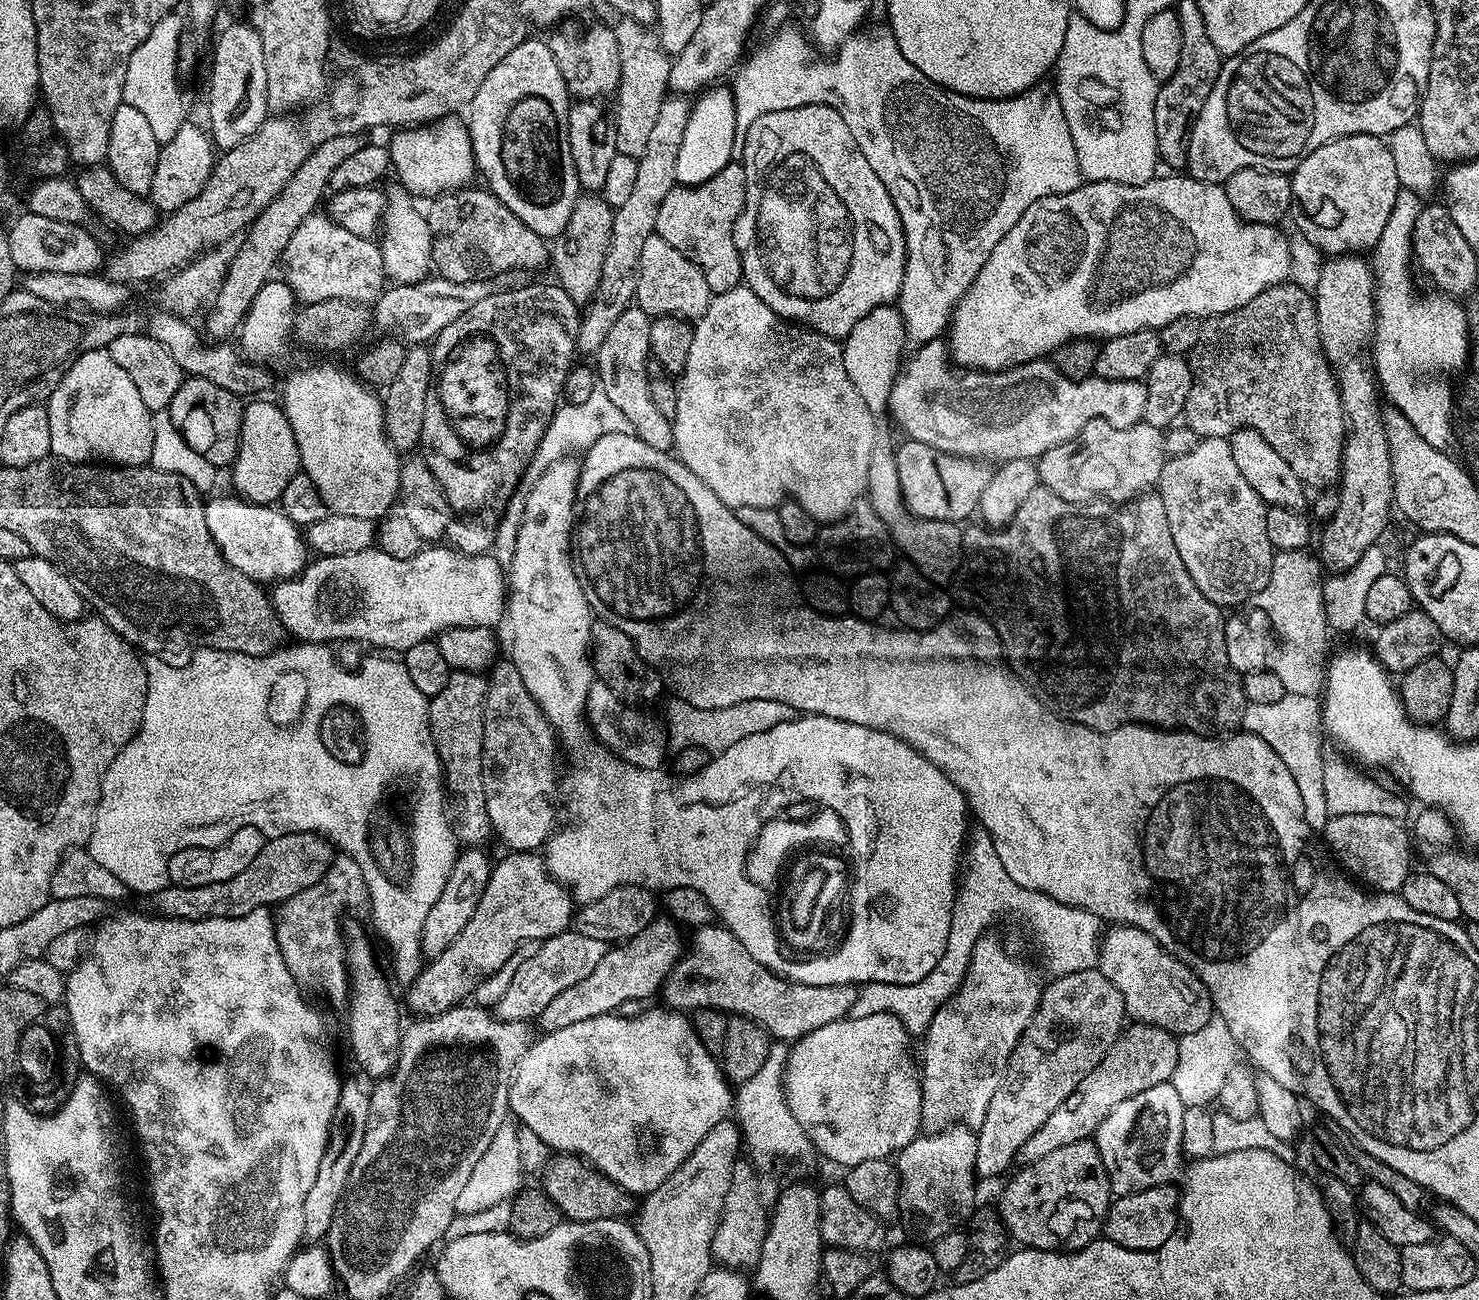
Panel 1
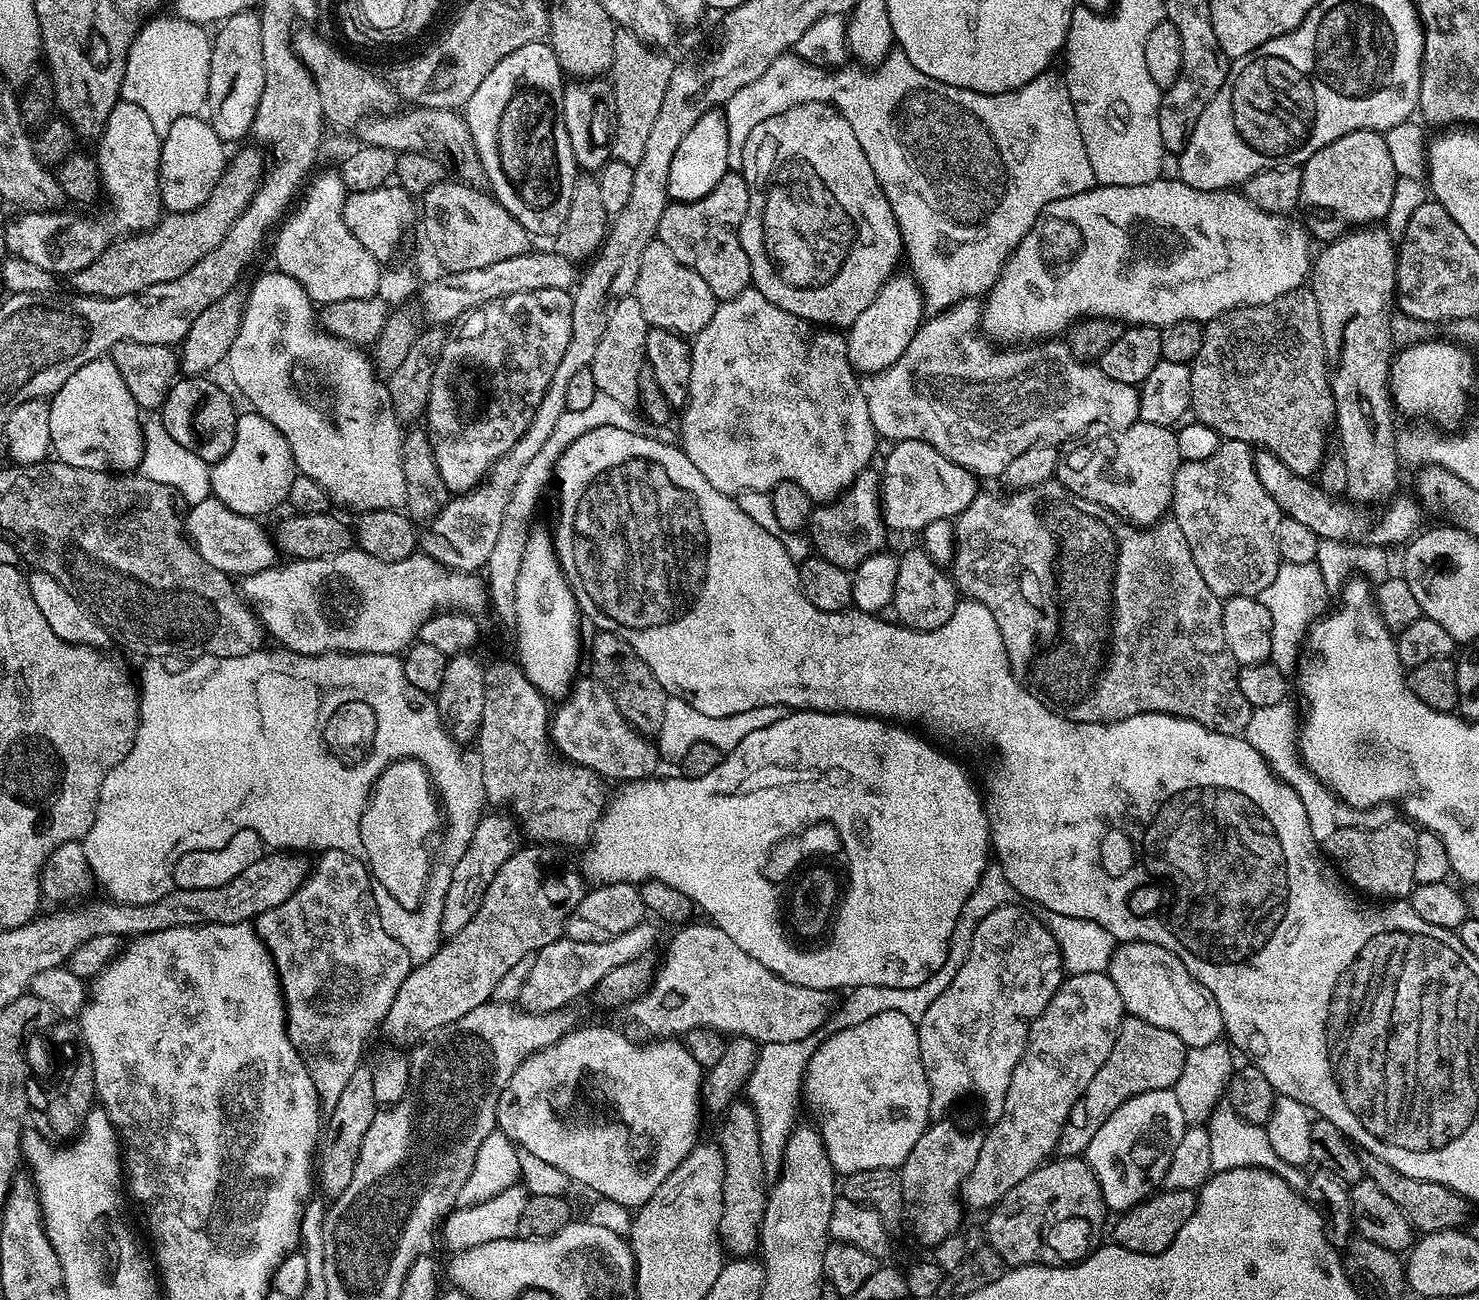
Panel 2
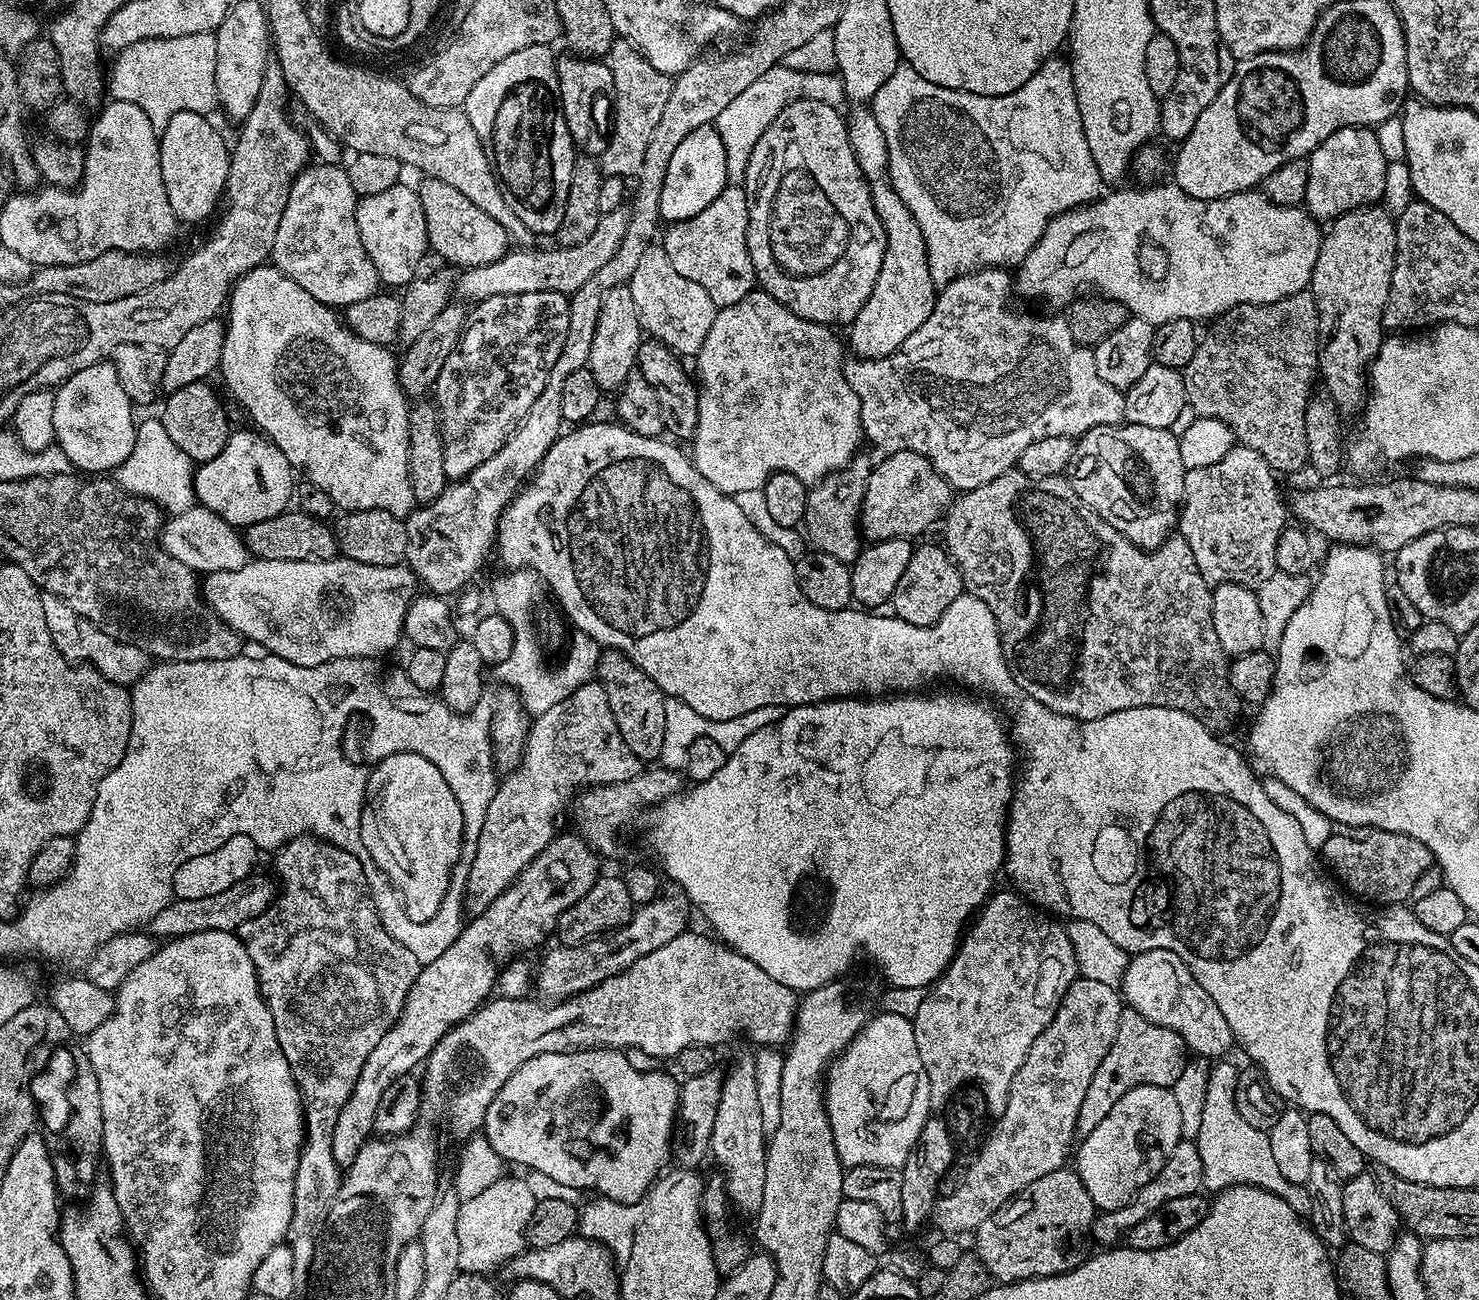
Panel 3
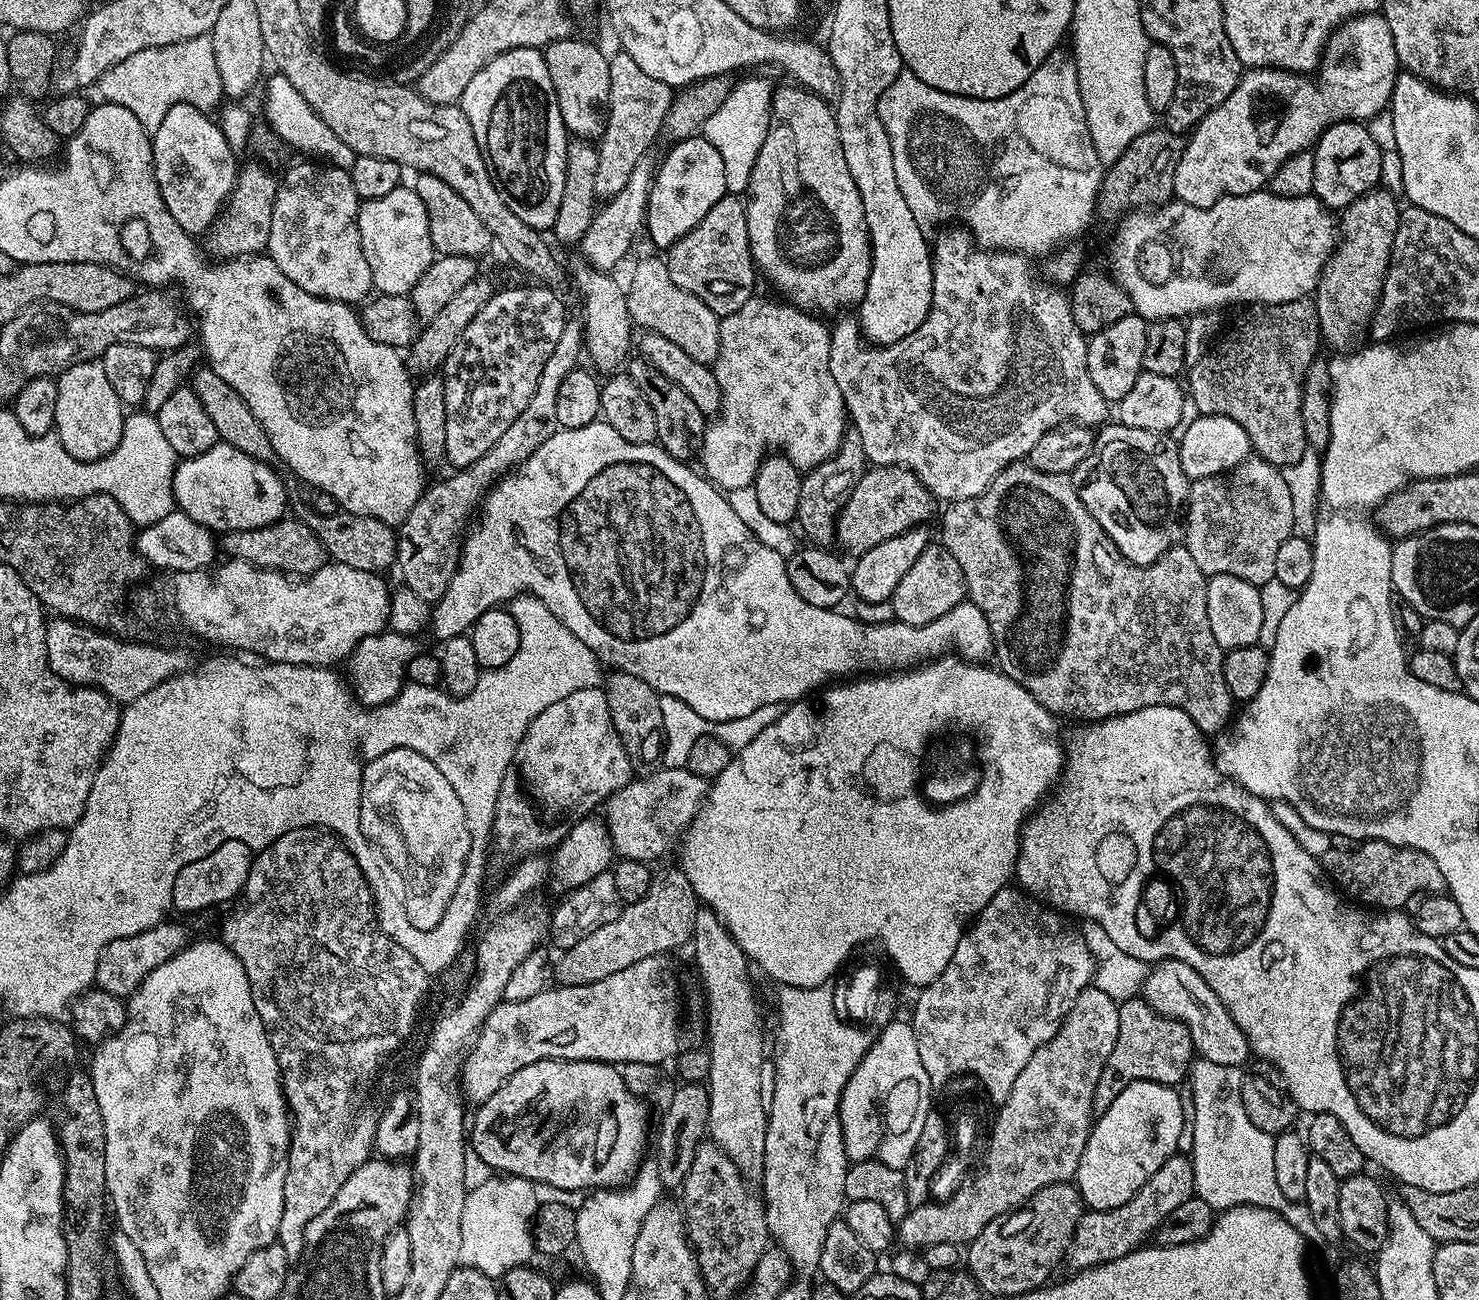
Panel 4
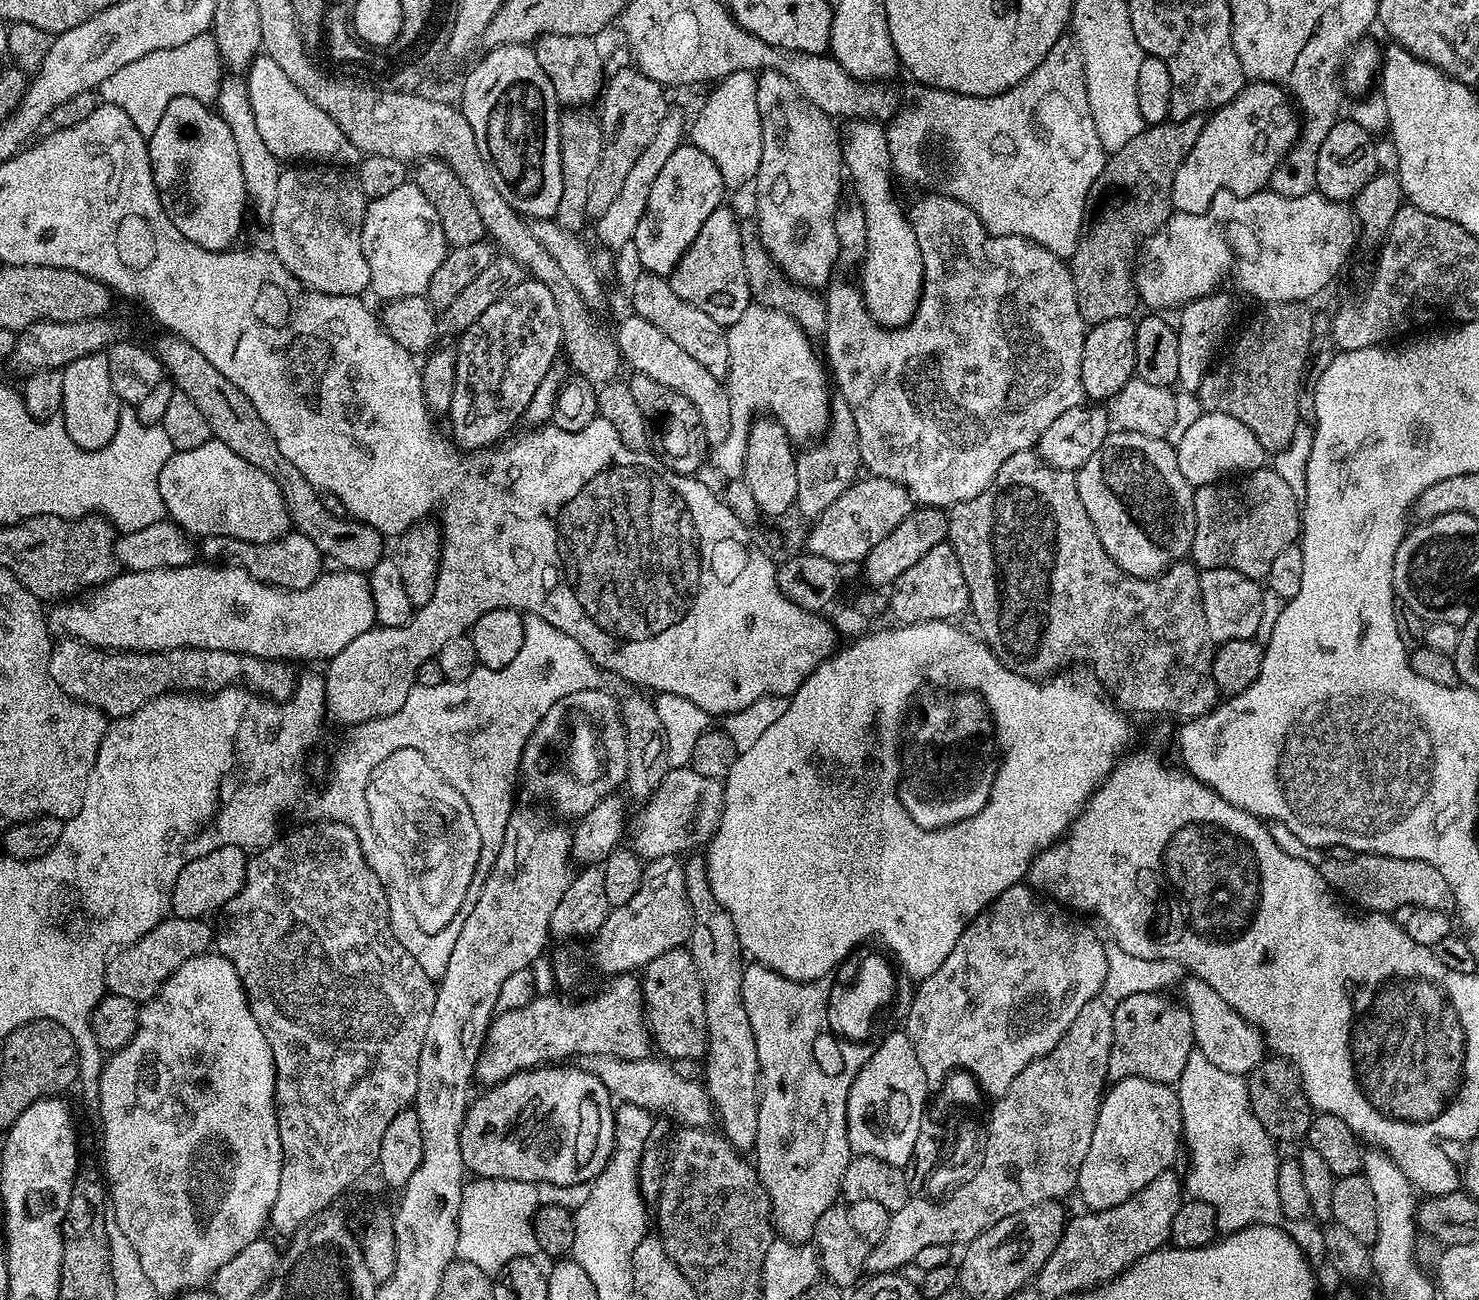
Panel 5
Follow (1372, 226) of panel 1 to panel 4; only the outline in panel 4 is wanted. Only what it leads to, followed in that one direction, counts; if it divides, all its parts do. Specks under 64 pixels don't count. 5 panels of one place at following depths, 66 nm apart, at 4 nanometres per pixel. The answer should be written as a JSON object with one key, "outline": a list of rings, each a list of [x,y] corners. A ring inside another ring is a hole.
{"outline":[[[1339,120],[1329,126],[1314,145],[1314,186],[1312,195],[1323,202],[1329,210],[1343,210],[1350,202],[1354,202],[1362,194],[1372,191],[1380,184],[1382,170],[1382,149],[1374,138],[1370,138],[1370,130],[1354,120]]]}

